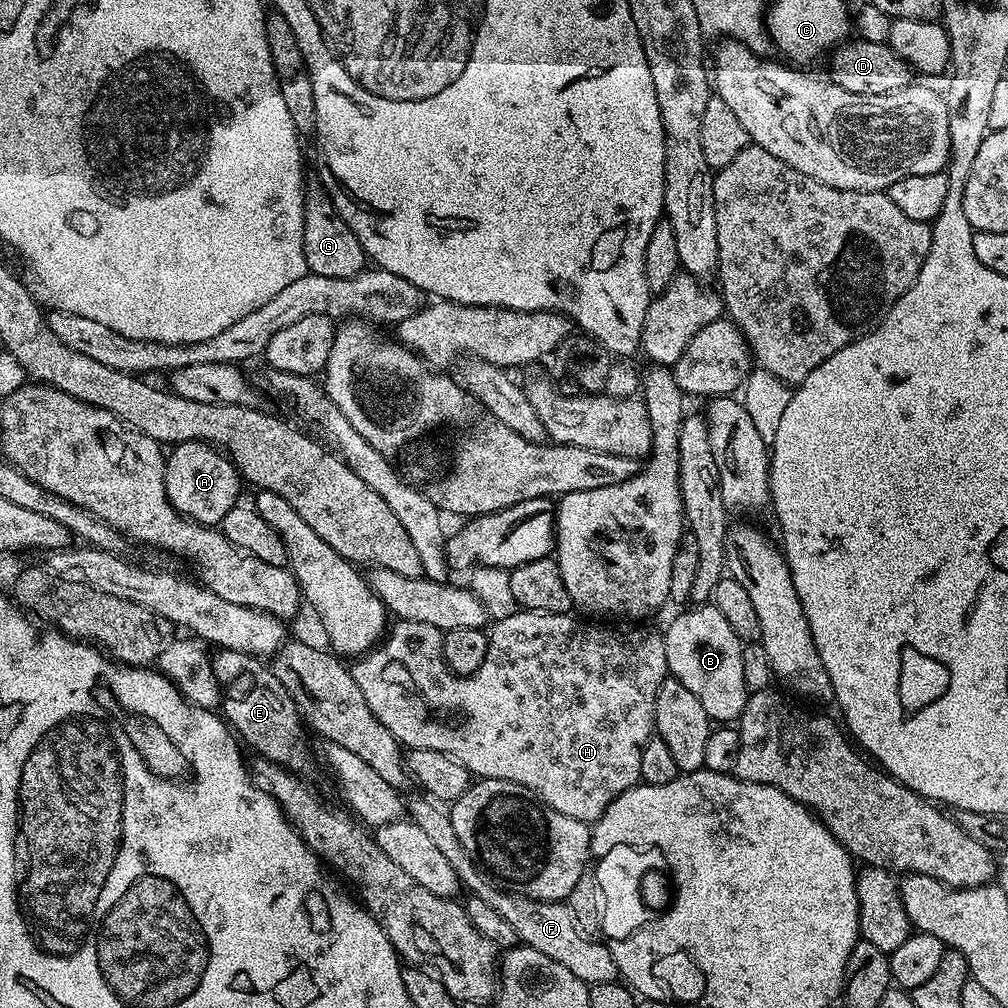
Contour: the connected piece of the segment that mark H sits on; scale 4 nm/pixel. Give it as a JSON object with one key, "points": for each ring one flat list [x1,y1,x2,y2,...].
{"points":[[518,610,514,614,510,614,510,618,502,618,495,621,491,625,490,635,488,637,488,649,486,650,486,658,482,662,482,666,478,666,478,670,474,670,468,676,457,676,455,672,448,670,448,664,444,660,442,654,442,642,444,637,438,629,430,626,427,622,410,622,409,620,396,620,395,623,387,629,382,642,376,644,371,651,367,651,355,661,356,665,351,665,350,671,354,682,358,682,358,690,362,690,362,698,366,698,366,706,370,706,372,716,378,718,378,722,382,722,382,726,386,726,386,730,390,730,390,734,394,734,394,738,405,749,411,750,414,748,425,748,426,750,438,750,445,752,450,758,454,758,458,762,462,762,462,766,466,766,466,770,473,777,483,778,486,780,505,780,506,782,514,782,518,786,522,786,535,799,539,800,546,808,558,810,558,814,566,814,566,818,578,818,585,822,595,822,610,806,610,802,614,802,614,798,618,798,626,790,636,787,640,780,640,767,642,766,642,750,646,746,646,742,651,740,656,727,656,699,658,698,658,690,662,686,662,682,669,679,670,673,668,670,668,642,663,631,655,632,652,628,640,628,644,626,616,626,620,628,603,628,603,623,592,622,596,624,583,624,580,620,575,620,572,614,562,612,530,612,527,610]]}

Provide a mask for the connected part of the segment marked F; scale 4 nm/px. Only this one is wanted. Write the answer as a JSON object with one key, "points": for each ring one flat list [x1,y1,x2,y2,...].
{"points":[[416,794,413,800,409,799,406,804,407,815,418,826,422,826,422,831,430,837,430,842,434,842,434,847,450,861,450,866,454,866,454,874,460,876,461,885,465,889,469,888,467,891,471,895,486,902,486,906,494,906,494,910,498,910,498,914,502,914,502,918,506,918,506,922,514,926,516,939,523,947,538,950,541,954,546,954,546,958,554,958,554,962,562,962,562,966,566,966,570,974,589,986,617,979,611,947,599,939,581,934,576,929,576,919,567,903,558,900,531,900,528,896,521,896,519,892,497,886,462,846,458,833,454,831,451,815,440,808,443,807,439,803,420,794]]}

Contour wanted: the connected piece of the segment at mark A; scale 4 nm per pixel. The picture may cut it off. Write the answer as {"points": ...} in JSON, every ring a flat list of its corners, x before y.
{"points":[[191,440,175,445,164,461,164,481,168,500,176,511,197,524,218,526,241,499,242,477,232,465,232,457,212,444]]}

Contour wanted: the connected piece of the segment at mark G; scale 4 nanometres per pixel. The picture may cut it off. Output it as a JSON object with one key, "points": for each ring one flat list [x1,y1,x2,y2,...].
{"points":[[316,174,309,175,304,181,302,250,306,254,308,271,322,274,322,278,350,278,357,276,366,267,362,242,358,242,358,238,354,238,354,230,342,222,330,194]]}

